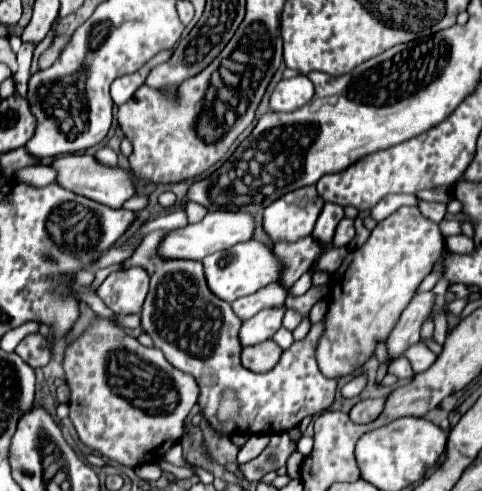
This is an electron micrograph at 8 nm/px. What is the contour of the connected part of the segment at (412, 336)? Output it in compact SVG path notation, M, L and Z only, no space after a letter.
M417 292L409 306L399 316L395 328L387 336L387 352L391 360L403 356L403 352L419 342L419 330L423 320L433 312L433 292Z

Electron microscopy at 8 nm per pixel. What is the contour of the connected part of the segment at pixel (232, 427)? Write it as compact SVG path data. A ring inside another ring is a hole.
M165 230L147 234L125 264L143 266L147 270L151 284L141 308L141 328L153 338L155 348L165 354L169 364L197 380L201 388L197 406L211 428L215 432L221 430L226 436L237 432L277 434L283 430L289 432L289 428L295 428L307 416L329 410L335 402L339 378L323 376L315 360L315 348L319 336L325 332L325 320L311 324L309 334L283 352L279 364L271 372L255 374L245 370L239 362L241 346L237 340L241 320L229 304L209 292L201 262L157 260L155 248L165 234ZM224 396L227 396L227 411L219 411Z

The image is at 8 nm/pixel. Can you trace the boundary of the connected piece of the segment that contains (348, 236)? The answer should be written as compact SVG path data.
M343 218L339 222L339 228L335 230L335 236L333 236L333 244L335 248L343 248L347 246L355 236L355 228L353 228L353 220L351 218Z

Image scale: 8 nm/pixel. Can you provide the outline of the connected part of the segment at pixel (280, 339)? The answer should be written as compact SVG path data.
M281 328L275 336L273 336L273 340L277 342L277 346L281 348L281 350L287 350L295 340L293 340L293 334L289 332L289 330L285 330L285 328Z

